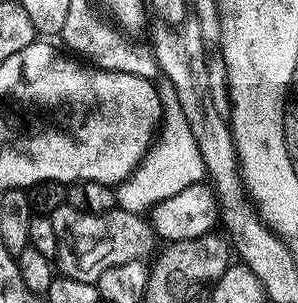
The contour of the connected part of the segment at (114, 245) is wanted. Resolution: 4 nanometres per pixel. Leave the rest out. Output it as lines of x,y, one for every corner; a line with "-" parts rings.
65,202
62,207
52,212
51,217
54,226
54,238
56,239
54,264
59,275
66,278
78,278
78,282
95,284
98,278
102,278
102,274
106,274
106,270
110,270
110,266
122,266
122,262
144,260
147,257
147,252
150,251
149,253
151,253
153,251
154,233
151,225
143,215
135,212
127,212
115,207
106,214
82,214

